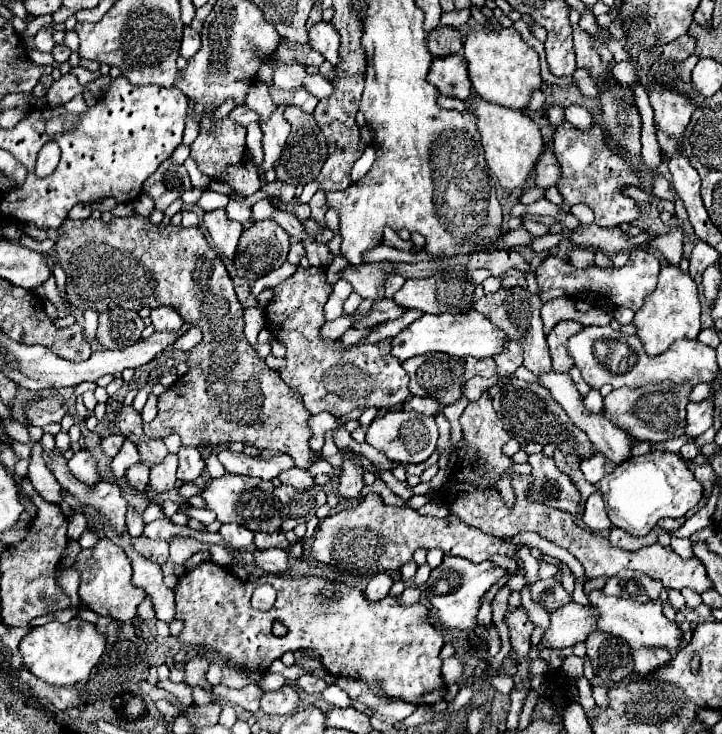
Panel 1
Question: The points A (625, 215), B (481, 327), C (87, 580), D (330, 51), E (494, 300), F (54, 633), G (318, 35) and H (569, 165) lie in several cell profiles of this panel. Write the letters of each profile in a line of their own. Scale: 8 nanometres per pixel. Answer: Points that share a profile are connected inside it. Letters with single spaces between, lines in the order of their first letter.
A H
B
C
D G
E
F

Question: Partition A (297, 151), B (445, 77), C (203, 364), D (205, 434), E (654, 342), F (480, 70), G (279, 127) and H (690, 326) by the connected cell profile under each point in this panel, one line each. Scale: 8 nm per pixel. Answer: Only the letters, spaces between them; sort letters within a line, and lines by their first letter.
A
B
C D
E H
F
G

